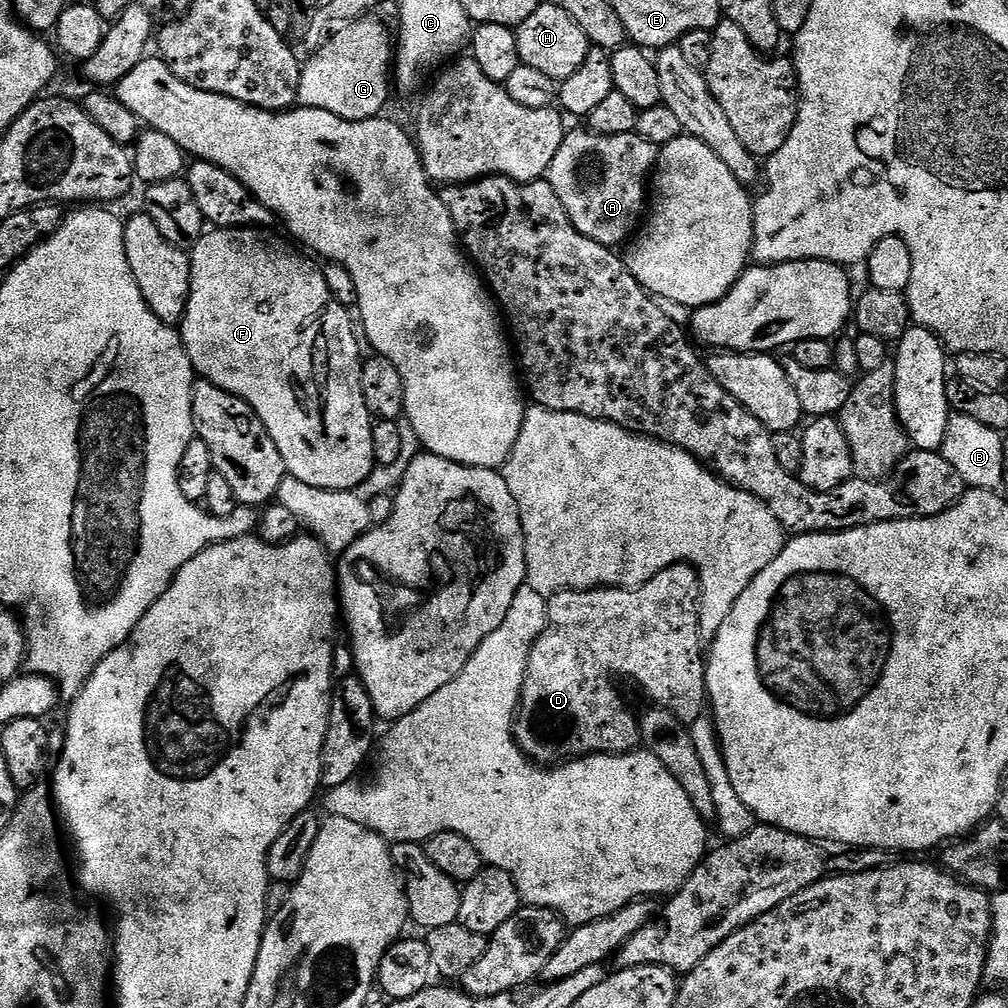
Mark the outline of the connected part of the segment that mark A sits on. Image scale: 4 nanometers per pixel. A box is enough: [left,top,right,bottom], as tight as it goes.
[547,130,657,246]

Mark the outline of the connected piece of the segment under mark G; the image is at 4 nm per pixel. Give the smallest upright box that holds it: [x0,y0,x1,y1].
[298,18,394,120]

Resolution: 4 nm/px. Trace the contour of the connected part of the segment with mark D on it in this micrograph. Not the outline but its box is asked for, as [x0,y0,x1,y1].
[514,564,708,766]

